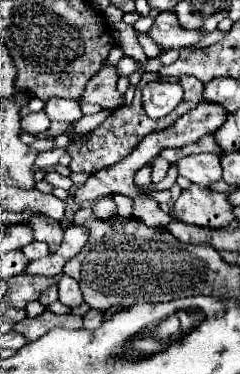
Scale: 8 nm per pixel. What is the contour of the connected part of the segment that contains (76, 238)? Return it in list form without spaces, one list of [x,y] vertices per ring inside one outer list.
[[[72,224],[72,226],[68,226],[68,228],[64,230],[64,240],[60,242],[60,246],[56,248],[54,254],[64,256],[66,260],[68,260],[68,258],[74,258],[74,256],[84,248],[86,240],[88,240],[88,228],[84,228],[84,226],[74,226],[74,224]]]

